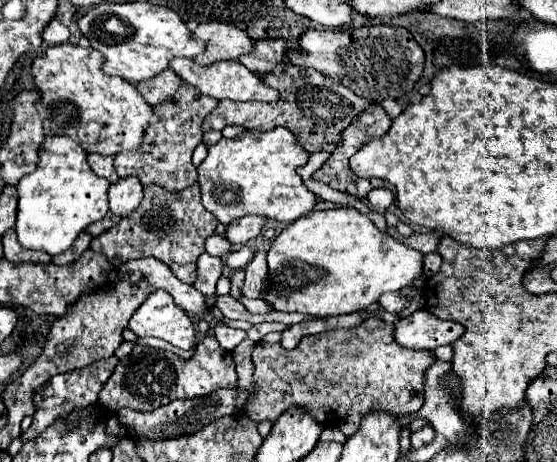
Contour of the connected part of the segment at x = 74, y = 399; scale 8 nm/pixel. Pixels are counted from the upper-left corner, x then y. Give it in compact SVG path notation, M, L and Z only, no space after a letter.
M108 357L108 359L102 359L98 363L92 363L80 371L68 371L68 373L60 373L60 375L54 375L44 387L40 387L38 395L34 397L36 399L36 413L32 417L32 425L26 433L22 433L22 441L30 441L30 439L36 439L42 429L50 427L58 417L60 413L66 413L66 411L74 411L76 407L88 407L88 405L96 405L98 401L98 393L100 389L104 387L106 379L112 375L114 367L118 365L118 357Z

